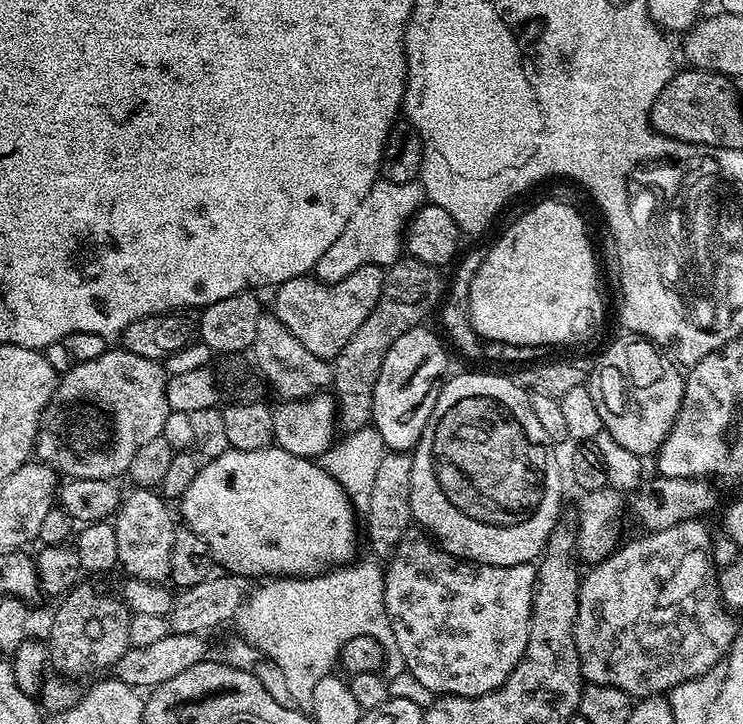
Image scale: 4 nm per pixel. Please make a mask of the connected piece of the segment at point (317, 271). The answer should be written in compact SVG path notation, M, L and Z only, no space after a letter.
M380 178L358 202L358 210L350 214L350 222L346 222L346 230L338 234L334 246L318 258L314 269L315 279L323 284L333 284L346 278L346 274L354 274L363 264L379 264L391 266L401 259L402 249L406 244L408 222L412 215L422 206L422 189L419 183L399 184Z

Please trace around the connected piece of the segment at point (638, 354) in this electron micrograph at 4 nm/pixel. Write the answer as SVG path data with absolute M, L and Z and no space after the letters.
M643 338L628 339L632 340L614 341L597 358L592 372L590 368L587 373L586 387L590 390L590 398L594 398L594 406L598 409L598 418L602 418L604 430L610 432L611 437L618 442L619 446L624 446L636 456L648 458L660 451L662 442L674 426L676 415L680 413L685 377L681 369L652 341Z

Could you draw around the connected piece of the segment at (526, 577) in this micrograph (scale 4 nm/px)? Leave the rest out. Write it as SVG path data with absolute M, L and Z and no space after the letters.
M419 535L402 537L387 557L382 572L386 614L390 618L390 630L394 630L394 642L402 650L407 675L412 675L426 691L436 692L432 694L437 697L481 696L501 688L524 656L530 638L537 565L473 564L450 555L427 535Z

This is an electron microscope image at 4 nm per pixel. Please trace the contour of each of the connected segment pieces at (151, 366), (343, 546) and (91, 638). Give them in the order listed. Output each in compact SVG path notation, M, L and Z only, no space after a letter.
M109 347L106 352L93 361L82 361L73 363L69 372L63 373L59 377L56 385L56 391L53 392L47 408L44 409L44 415L40 418L40 431L36 437L34 445L34 456L39 463L49 464L61 477L69 480L82 480L84 478L96 478L98 480L115 481L116 476L123 477L128 471L128 466L134 454L138 452L141 446L146 446L146 442L150 442L154 438L164 435L164 427L166 426L166 418L170 411L168 406L168 378L169 373L164 372L165 365L159 360L151 360L150 358L138 358L138 354L130 354L125 352L123 347Z
M273 446L262 450L250 450L249 452L238 452L230 450L218 458L207 461L201 467L200 472L194 478L190 486L187 487L184 496L178 500L180 512L184 515L183 523L202 542L206 542L208 553L211 554L213 561L220 564L225 573L232 573L247 578L254 576L264 576L260 578L303 578L305 576L319 576L320 573L329 571L337 566L343 566L353 559L352 554L356 550L356 532L358 536L358 512L353 508L348 496L344 493L344 488L335 480L332 475L321 468L315 459L306 457L296 457L294 454L287 453L286 450Z
M81 582L57 604L60 605L57 606L56 613L52 616L52 629L49 630L48 636L46 635L46 647L51 667L65 678L92 675L95 677L97 674L107 673L104 672L107 668L108 671L115 669L118 658L122 658L130 647L128 638L132 621L132 616L119 595L112 593L111 596L110 593L103 592L102 589L95 588L92 584Z

